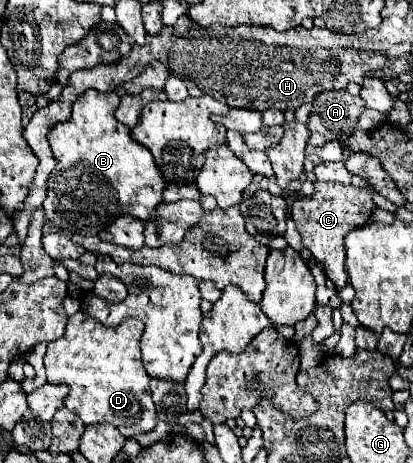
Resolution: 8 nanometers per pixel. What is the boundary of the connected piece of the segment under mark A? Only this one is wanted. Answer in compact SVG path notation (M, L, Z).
M346 90L319 94L313 100L313 108L309 112L309 144L323 146L325 142L339 142L339 138L349 136L357 126L357 118L363 106L365 102L361 98L353 98Z

